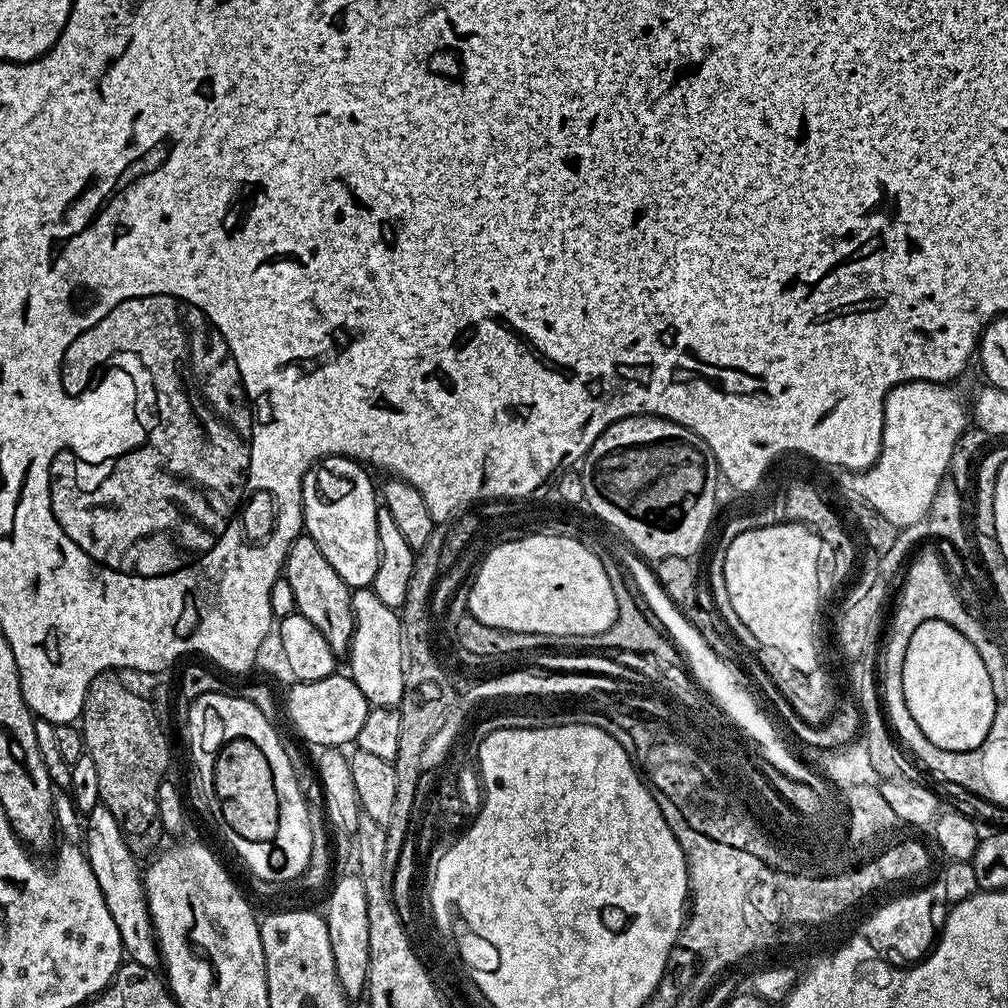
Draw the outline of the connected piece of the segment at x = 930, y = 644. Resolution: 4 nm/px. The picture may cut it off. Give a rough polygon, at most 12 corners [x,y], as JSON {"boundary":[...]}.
{"boundary":[[947,620],[914,630],[902,694],[918,730],[977,748],[998,710],[986,662]]}

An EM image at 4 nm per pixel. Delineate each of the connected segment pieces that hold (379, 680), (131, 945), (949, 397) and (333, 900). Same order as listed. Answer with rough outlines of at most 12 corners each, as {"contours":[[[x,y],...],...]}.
{"contours":[[[352,592],[347,671],[371,707],[404,693],[401,613]],[[104,804],[82,849],[131,963],[161,963],[142,868]],[[911,380],[884,400],[880,456],[843,473],[898,529],[927,517],[969,409]],[[359,875],[331,885],[328,933],[345,997],[365,991],[370,962]]]}

